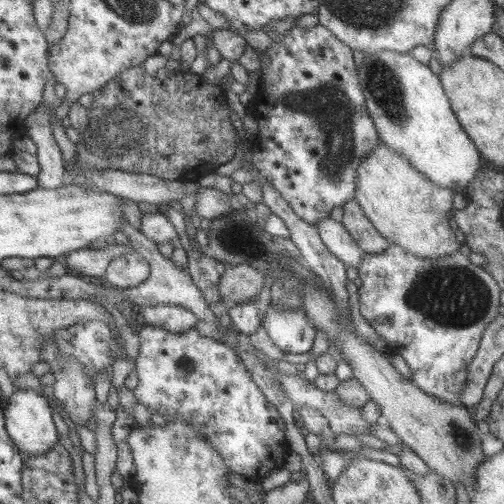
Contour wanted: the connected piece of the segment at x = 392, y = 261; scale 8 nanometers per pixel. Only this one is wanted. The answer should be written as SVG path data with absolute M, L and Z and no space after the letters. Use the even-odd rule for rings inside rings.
M390 243L389 247L383 250L383 252L379 252L379 254L362 253L357 270L358 277L361 281L361 286L357 288L361 317L374 329L374 332L379 334L379 337L387 342L389 347L393 348L393 354L399 354L403 361L405 361L405 364L411 371L410 382L417 386L419 390L423 390L423 392L427 392L427 394L431 394L432 397L439 398L439 400L443 400L443 402L447 402L447 404L453 404L453 406L459 404L459 392L465 388L465 382L468 378L468 367L470 366L473 356L475 356L475 352L477 352L483 330L487 327L489 322L492 322L498 316L500 292L493 277L480 266L471 263L468 259L468 255L463 255L458 250L443 257L427 259L417 257L413 253L403 250L399 245L395 245L395 243Z

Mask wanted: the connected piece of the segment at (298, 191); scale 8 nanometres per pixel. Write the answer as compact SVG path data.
M317 23L310 28L292 24L279 42L273 41L265 51L257 52L267 58L267 64L260 66L260 80L263 81L261 94L268 108L267 114L257 120L259 132L250 142L248 158L301 220L314 225L329 215L341 223L341 206L355 196L357 165L379 143L373 121L365 109L351 49Z

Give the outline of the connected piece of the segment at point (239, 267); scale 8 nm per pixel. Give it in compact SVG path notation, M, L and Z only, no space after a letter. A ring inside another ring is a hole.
M241 262L220 271L218 294L225 306L235 306L257 296L264 280L263 272Z

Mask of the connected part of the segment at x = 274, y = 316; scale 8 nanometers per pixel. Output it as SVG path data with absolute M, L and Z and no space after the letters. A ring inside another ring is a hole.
M268 306L265 315L261 326L278 350L291 354L310 350L316 329L306 320L301 308L277 311Z

